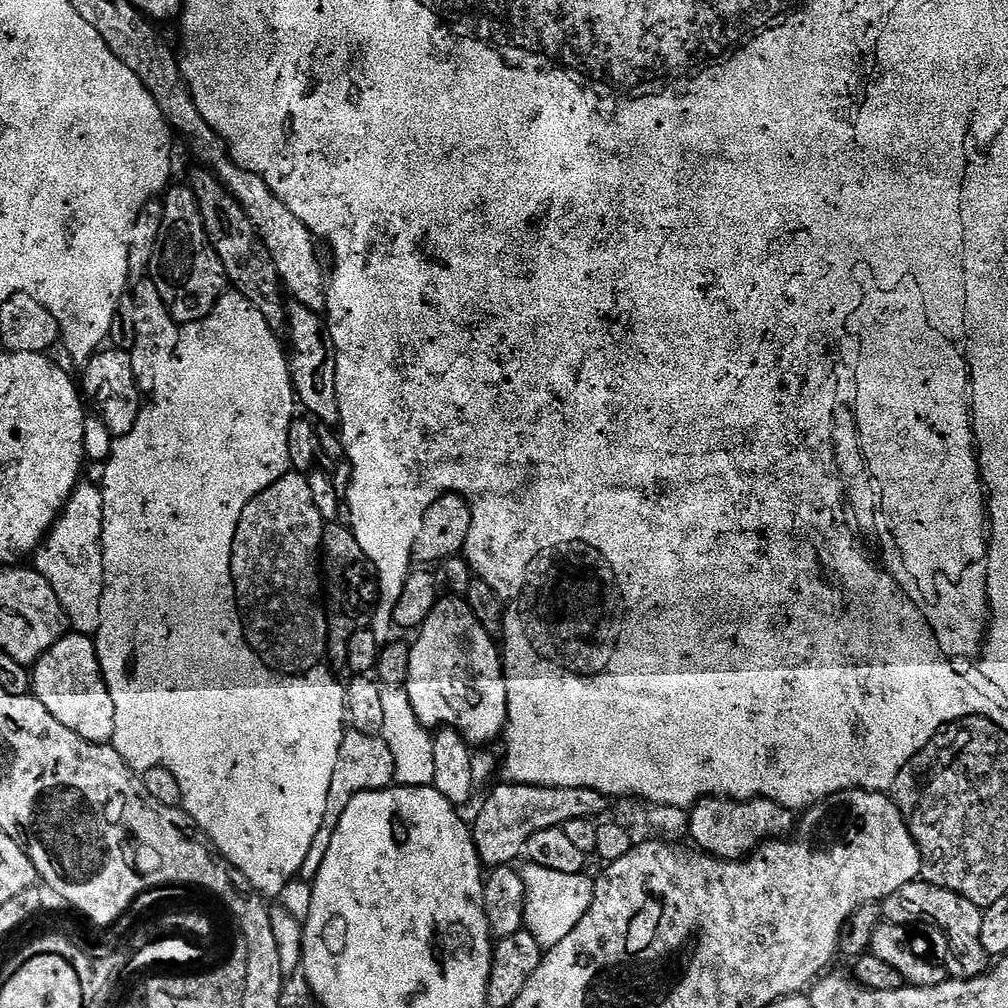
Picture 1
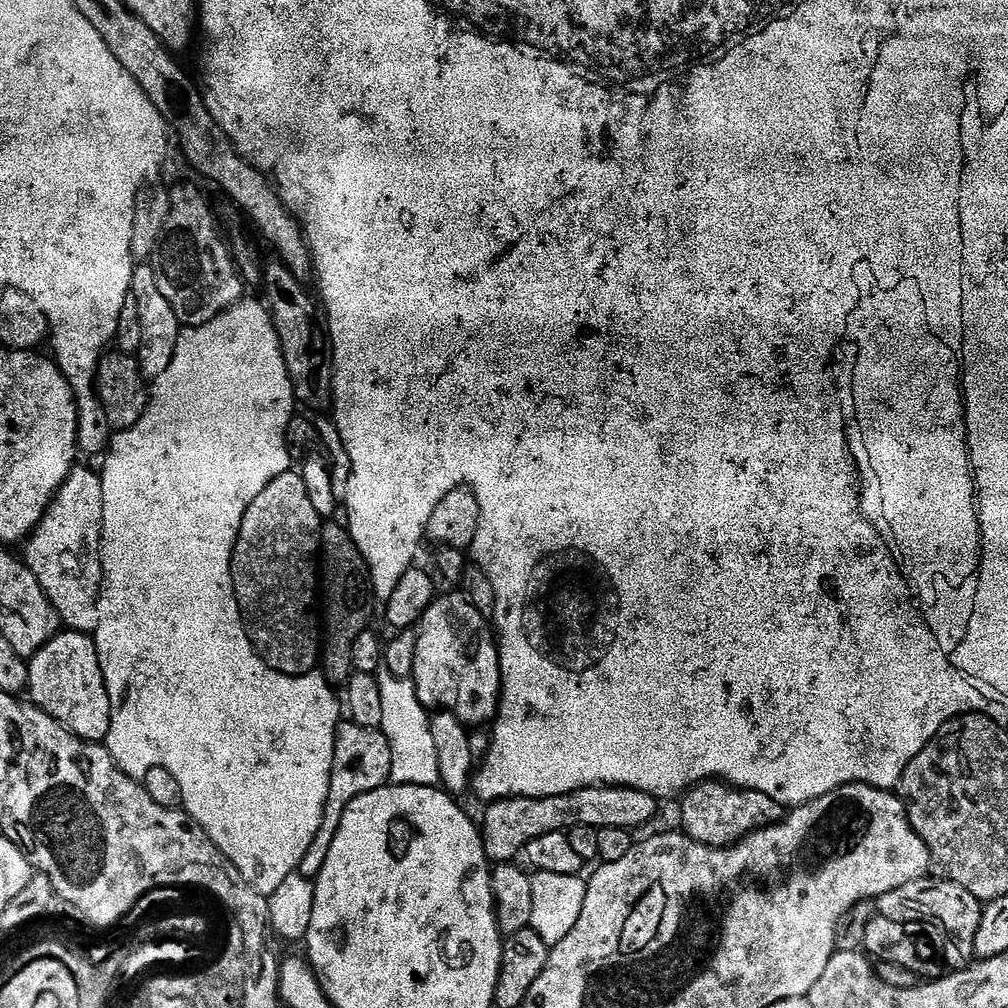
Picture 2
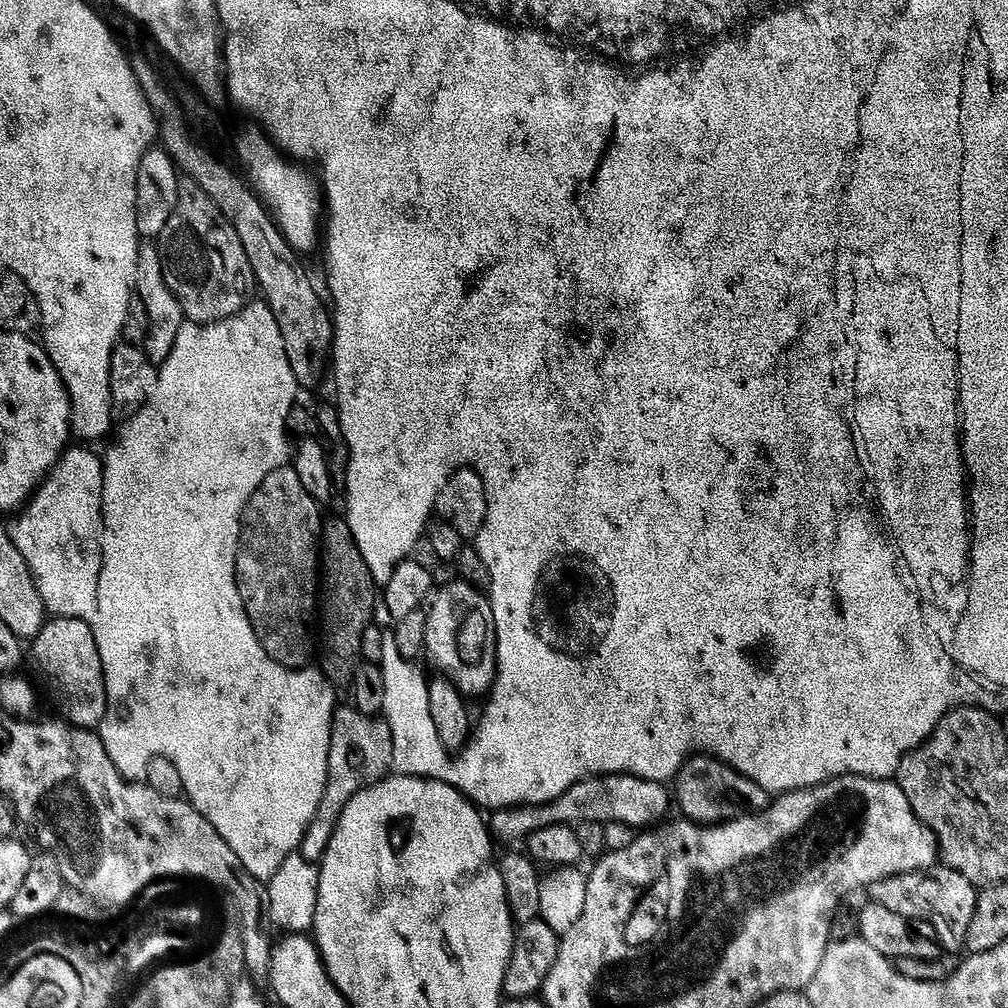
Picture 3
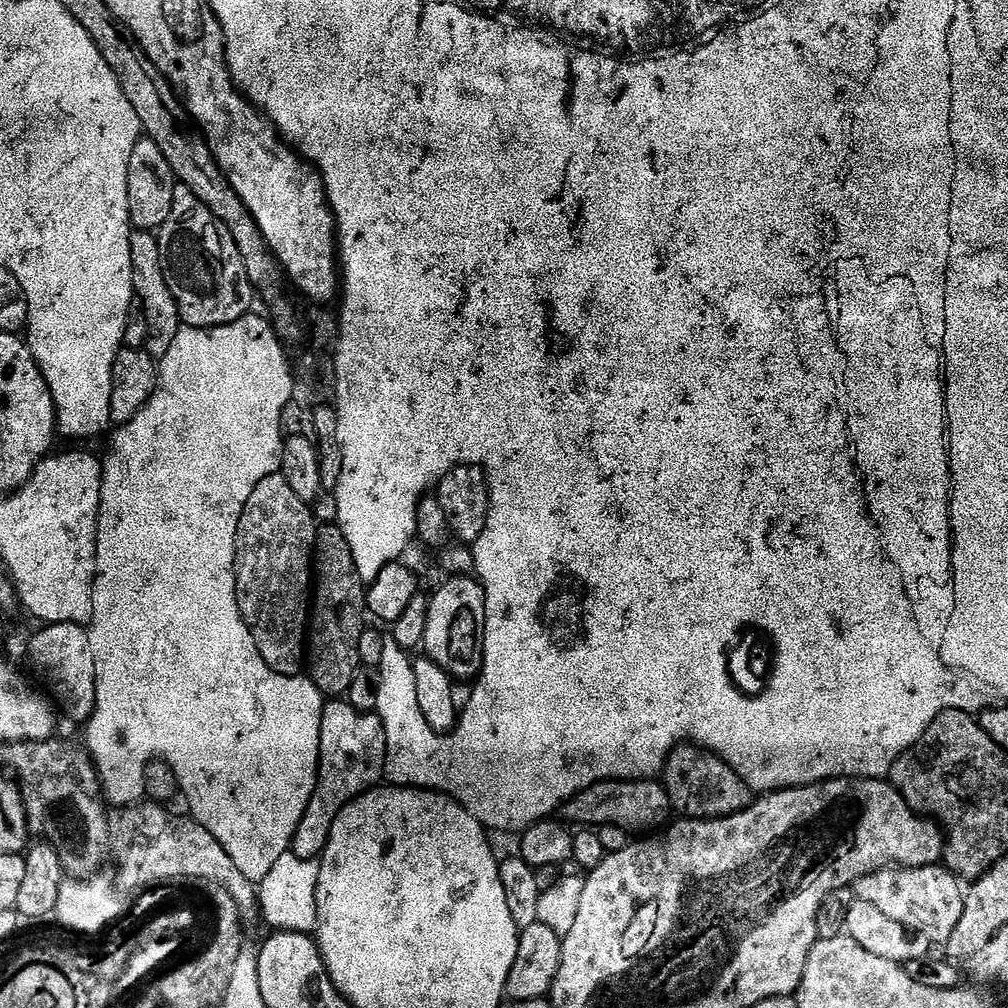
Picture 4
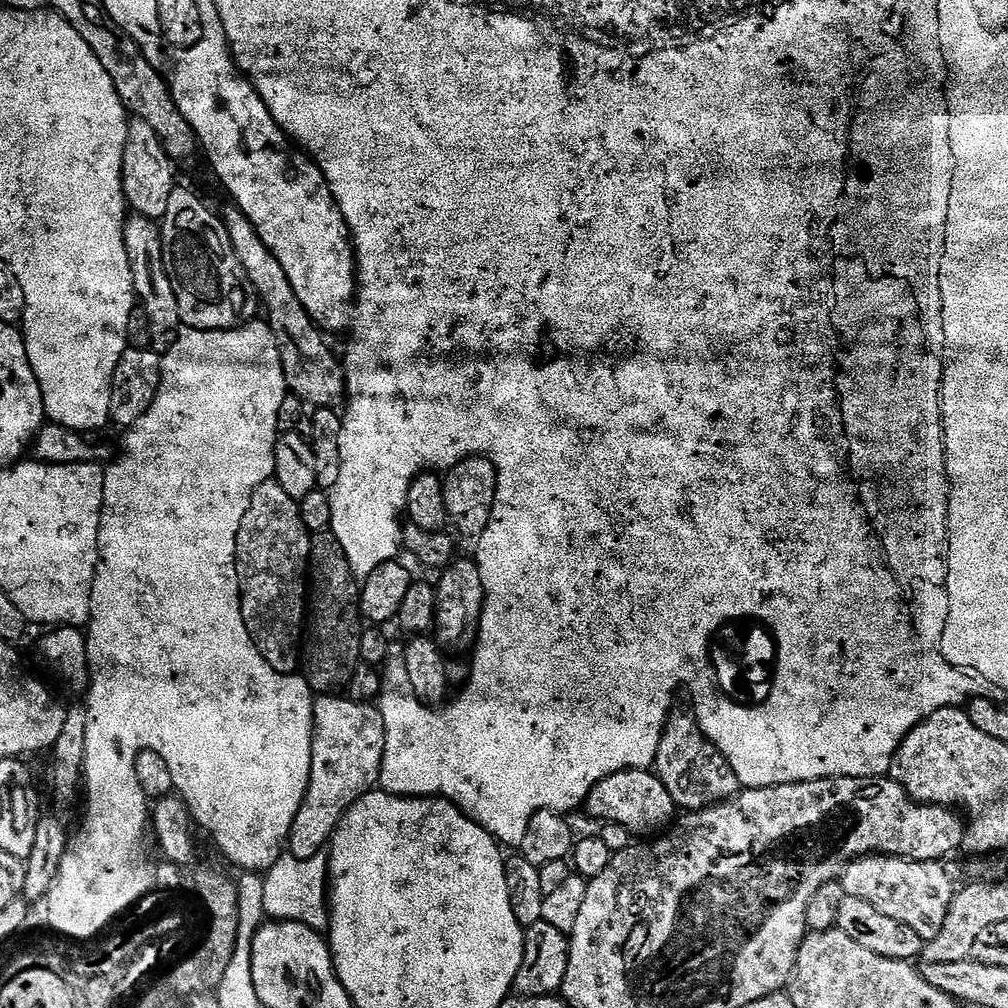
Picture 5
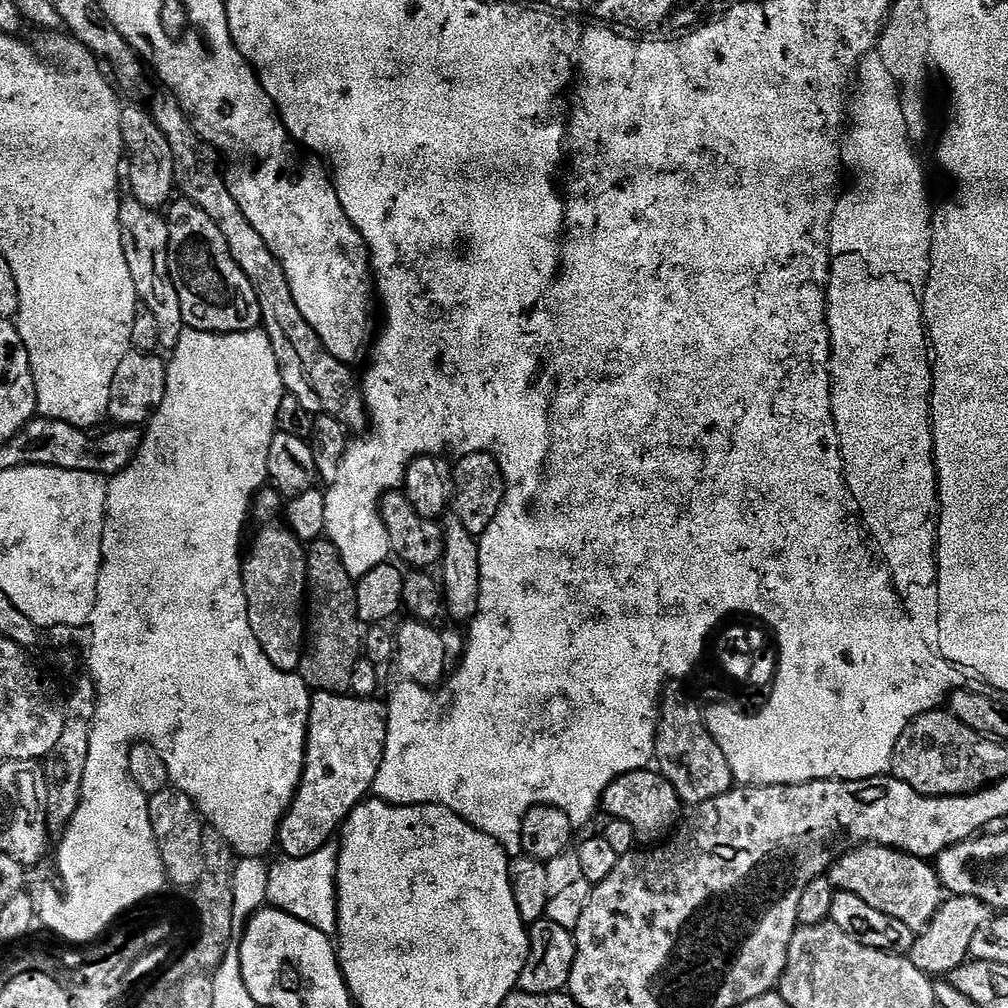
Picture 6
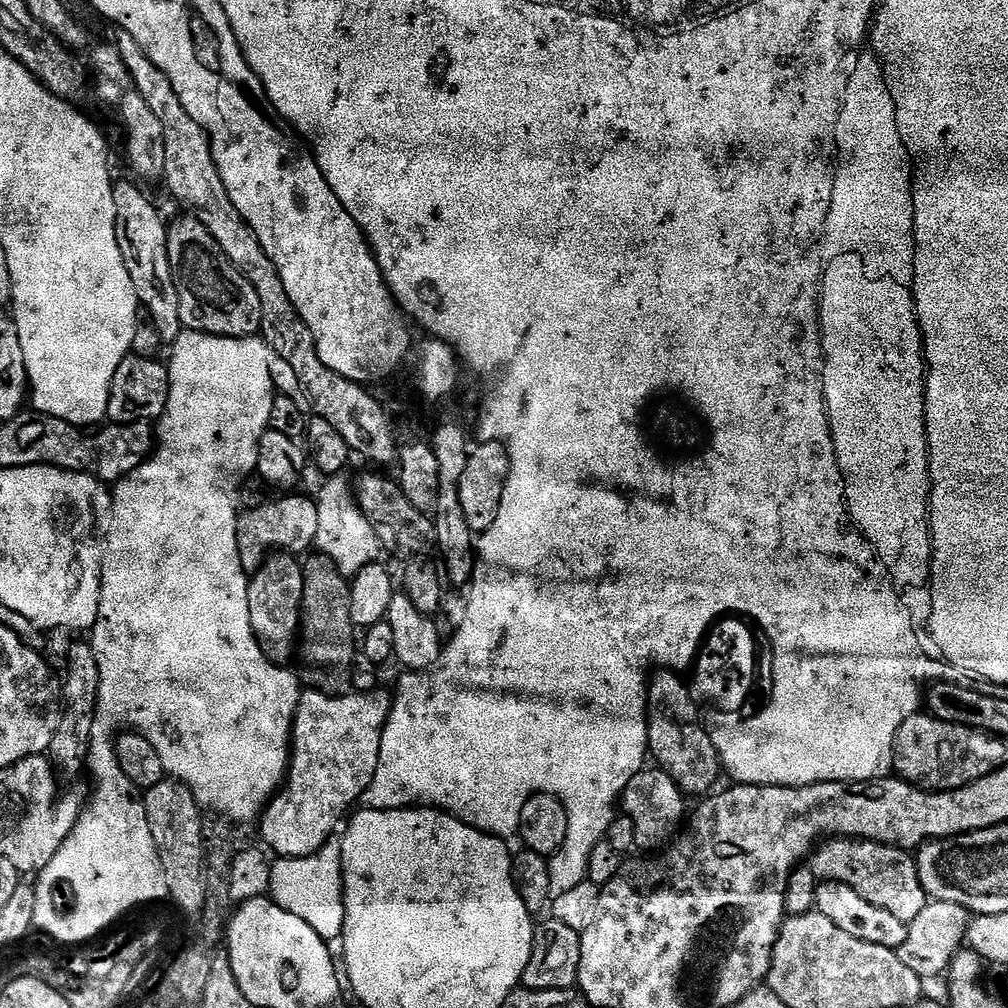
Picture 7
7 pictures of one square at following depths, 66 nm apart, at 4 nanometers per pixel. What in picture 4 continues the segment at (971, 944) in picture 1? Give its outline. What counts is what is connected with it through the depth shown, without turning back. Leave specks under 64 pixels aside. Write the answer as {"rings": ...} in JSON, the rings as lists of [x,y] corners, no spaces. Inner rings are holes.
{"rings":[[[927,864],[921,868],[902,868],[893,866],[890,868],[879,868],[876,872],[871,872],[857,880],[854,885],[856,900],[870,902],[882,914],[887,914],[889,918],[894,918],[894,922],[902,922],[902,926],[911,928],[914,932],[920,932],[933,945],[943,945],[954,934],[954,926],[958,926],[958,918],[962,918],[964,909],[965,889],[962,887],[961,877],[956,873],[948,871],[947,867]]]}

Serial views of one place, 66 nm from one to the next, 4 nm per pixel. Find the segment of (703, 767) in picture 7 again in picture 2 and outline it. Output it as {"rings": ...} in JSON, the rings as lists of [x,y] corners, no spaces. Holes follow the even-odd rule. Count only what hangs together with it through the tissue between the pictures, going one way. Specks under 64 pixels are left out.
{"rings":[[[706,780],[683,793],[680,804],[680,824],[685,836],[711,848],[731,848],[759,828],[769,828],[784,819],[785,809],[774,798],[749,788],[738,788],[727,782]]]}

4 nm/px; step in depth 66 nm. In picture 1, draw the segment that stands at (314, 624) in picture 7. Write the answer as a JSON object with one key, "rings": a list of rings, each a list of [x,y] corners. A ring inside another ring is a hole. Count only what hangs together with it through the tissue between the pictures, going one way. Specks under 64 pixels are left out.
{"rings":[[[328,522],[324,525],[322,560],[326,565],[327,659],[344,666],[348,662],[350,638],[373,623],[380,599],[380,586],[370,558],[366,558],[366,554],[362,554],[362,546],[358,546],[358,538],[354,538],[347,523],[340,523]]]}

